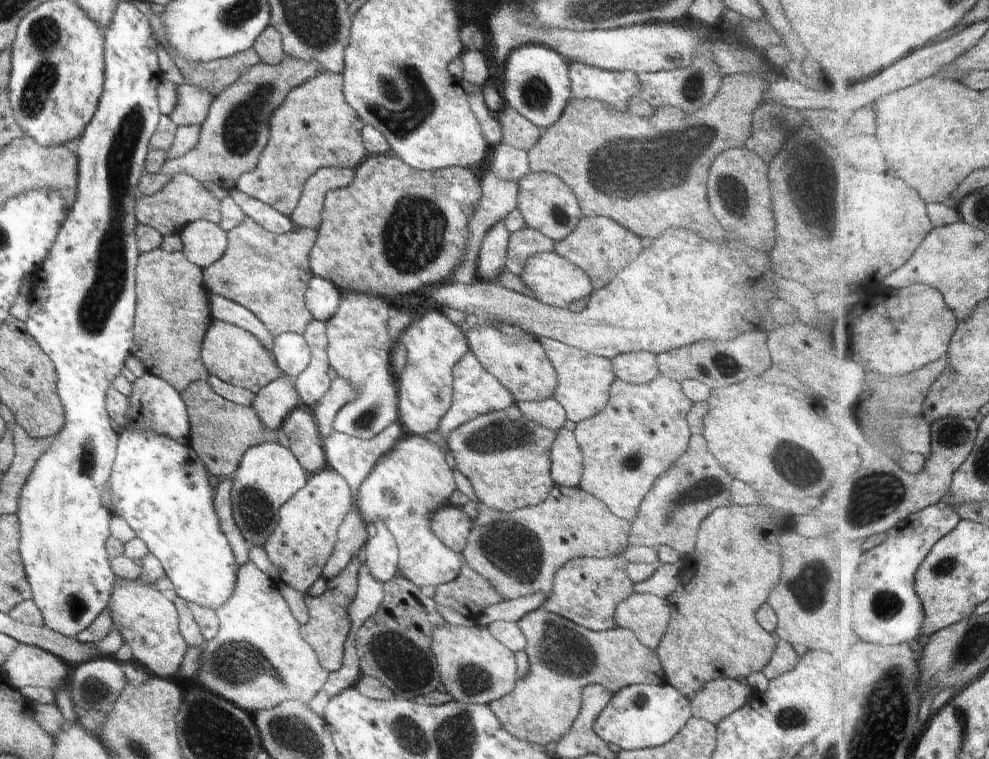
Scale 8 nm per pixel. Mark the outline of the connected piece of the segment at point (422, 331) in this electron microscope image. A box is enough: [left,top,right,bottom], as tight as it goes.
[398,309,470,436]

